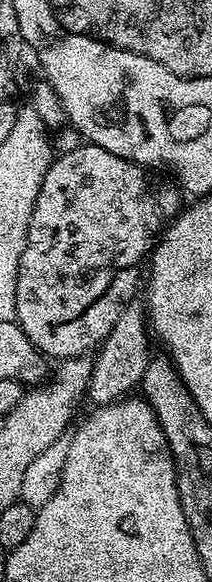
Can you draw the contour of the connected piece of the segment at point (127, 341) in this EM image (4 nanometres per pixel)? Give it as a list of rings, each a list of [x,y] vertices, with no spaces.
[[[139,301],[128,303],[121,317],[117,317],[117,325],[113,325],[109,337],[103,339],[93,357],[91,380],[85,395],[88,400],[92,399],[95,407],[106,407],[108,403],[116,402],[138,388],[153,357],[150,338],[152,339],[149,334],[149,316],[144,304]]]

